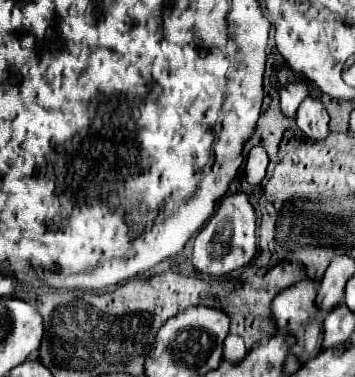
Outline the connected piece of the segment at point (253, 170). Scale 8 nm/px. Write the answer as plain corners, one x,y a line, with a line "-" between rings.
253,146
247,154
247,164
245,164
245,178
251,186
257,186
263,182
265,178
265,170
267,170
267,152
261,146

